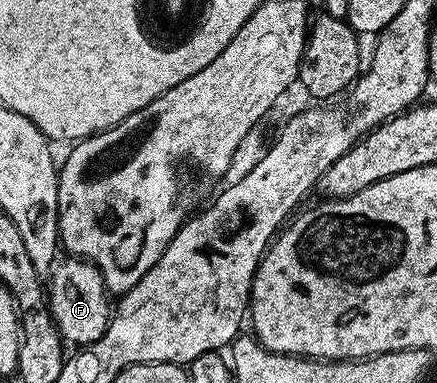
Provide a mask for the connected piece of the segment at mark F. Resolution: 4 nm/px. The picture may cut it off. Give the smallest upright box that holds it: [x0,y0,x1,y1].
[48,259,112,348]

